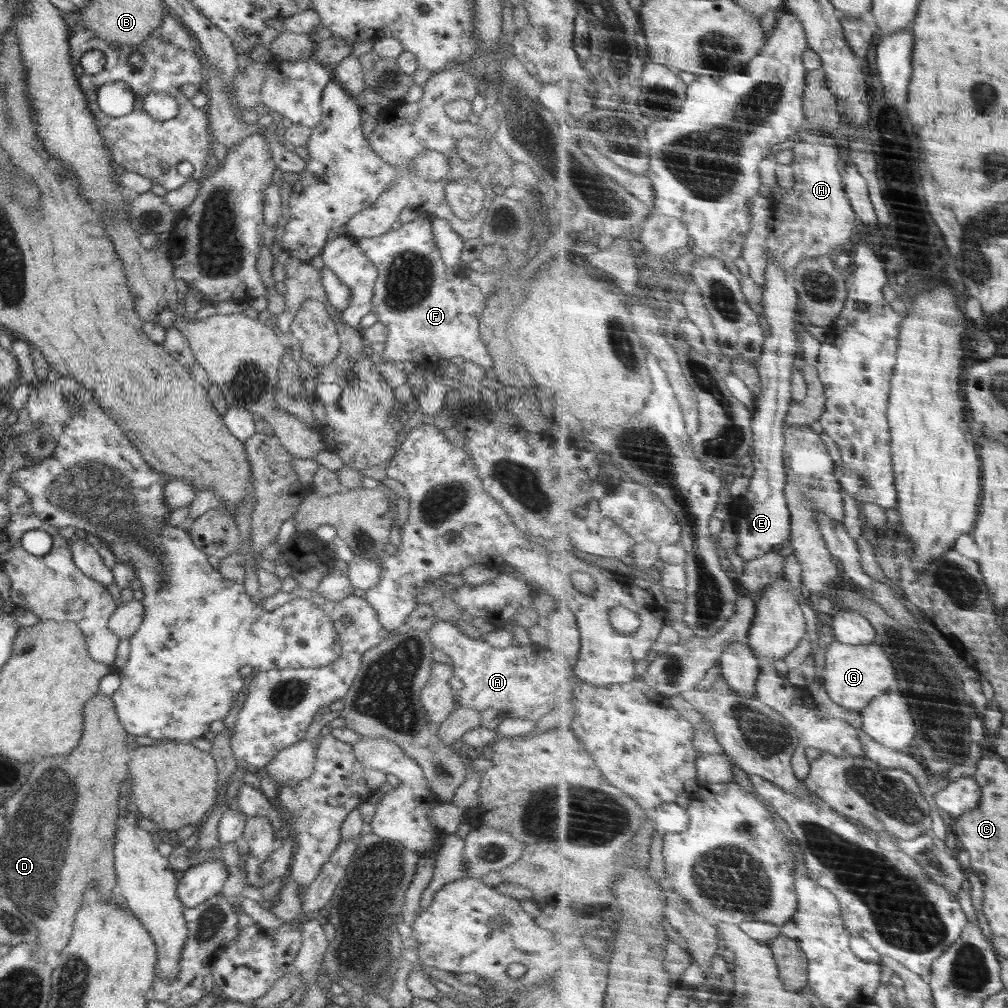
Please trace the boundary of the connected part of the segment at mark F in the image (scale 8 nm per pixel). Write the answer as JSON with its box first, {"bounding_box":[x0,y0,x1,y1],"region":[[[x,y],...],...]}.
{"bounding_box":[357,216,493,373],"region":[[[418,216],[412,222],[402,224],[401,228],[390,229],[382,236],[359,239],[357,244],[378,272],[373,288],[371,312],[387,328],[385,351],[381,354],[385,362],[415,361],[424,369],[435,369],[443,359],[462,357],[465,362],[480,365],[490,373],[493,368],[492,356],[481,339],[478,327],[478,319],[486,306],[487,296],[484,293],[470,294],[474,286],[464,277],[464,272],[444,264],[434,240],[430,219]]]}

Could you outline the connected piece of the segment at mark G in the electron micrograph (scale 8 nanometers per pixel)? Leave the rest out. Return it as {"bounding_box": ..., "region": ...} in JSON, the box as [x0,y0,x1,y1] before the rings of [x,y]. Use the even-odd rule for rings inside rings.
{"bounding_box":[825,641,898,711],"region":[[[836,641],[827,650],[827,671],[825,688],[834,703],[844,709],[863,711],[872,700],[888,694],[898,683],[894,661],[888,656],[886,648],[875,642],[871,645],[854,645]]]}

